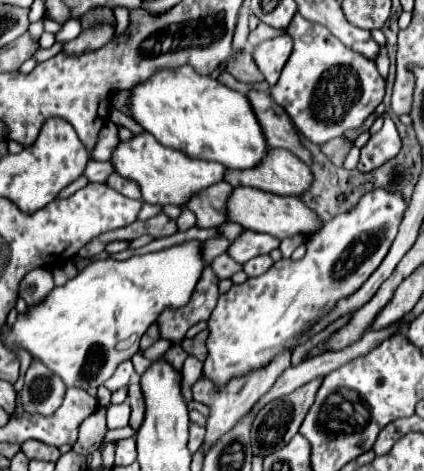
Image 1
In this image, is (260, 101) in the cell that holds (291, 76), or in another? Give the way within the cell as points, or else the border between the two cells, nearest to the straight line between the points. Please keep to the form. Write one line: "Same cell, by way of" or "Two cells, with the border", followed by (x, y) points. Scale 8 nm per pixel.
Two cells, with the border (269, 93), (273, 100), (285, 109), (299, 134)

